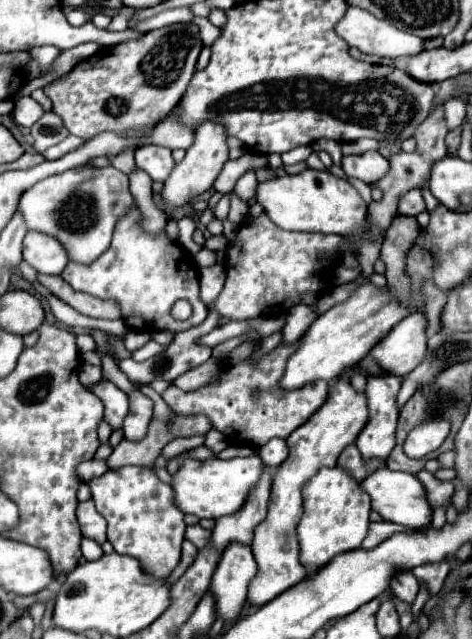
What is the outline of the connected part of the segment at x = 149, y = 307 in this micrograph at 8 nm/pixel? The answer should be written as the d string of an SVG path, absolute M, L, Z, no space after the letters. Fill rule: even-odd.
M132 209L114 229L112 245L92 265L68 263L62 277L76 289L100 299L116 299L122 305L122 319L134 331L186 331L200 325L208 309L198 293L198 267L180 243L170 241L166 235L152 237L138 227L140 211ZM186 299L192 305L192 317L178 321L170 315L176 301ZM128 315L128 319L126 319Z

